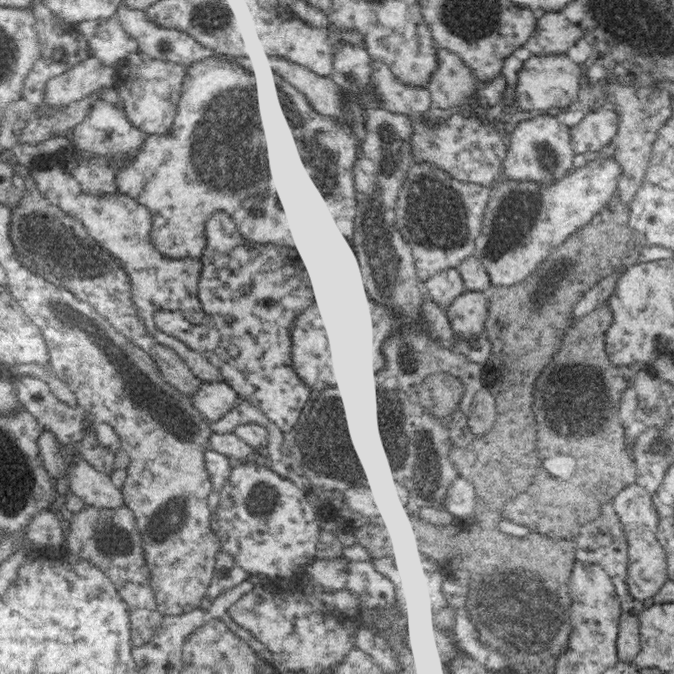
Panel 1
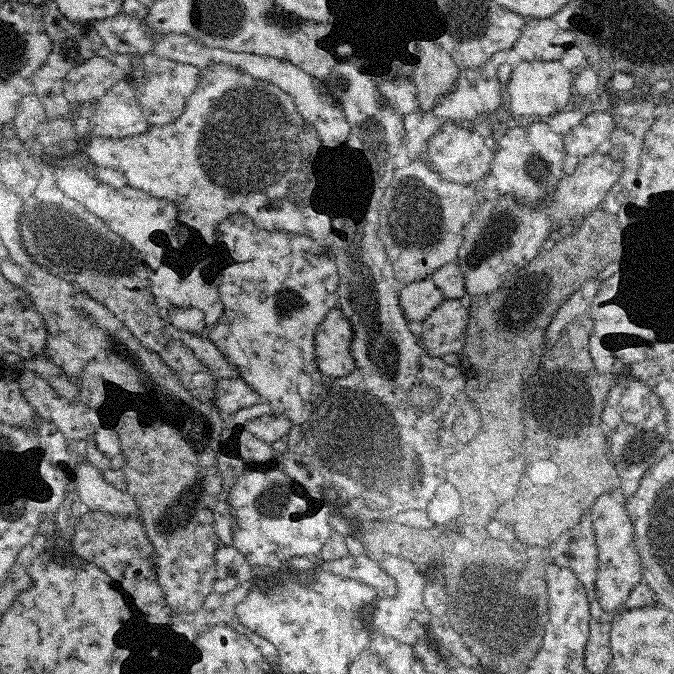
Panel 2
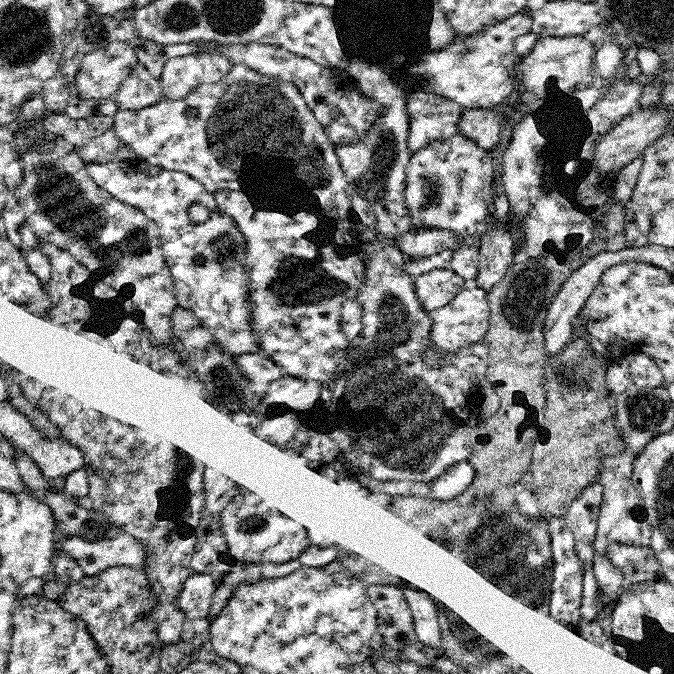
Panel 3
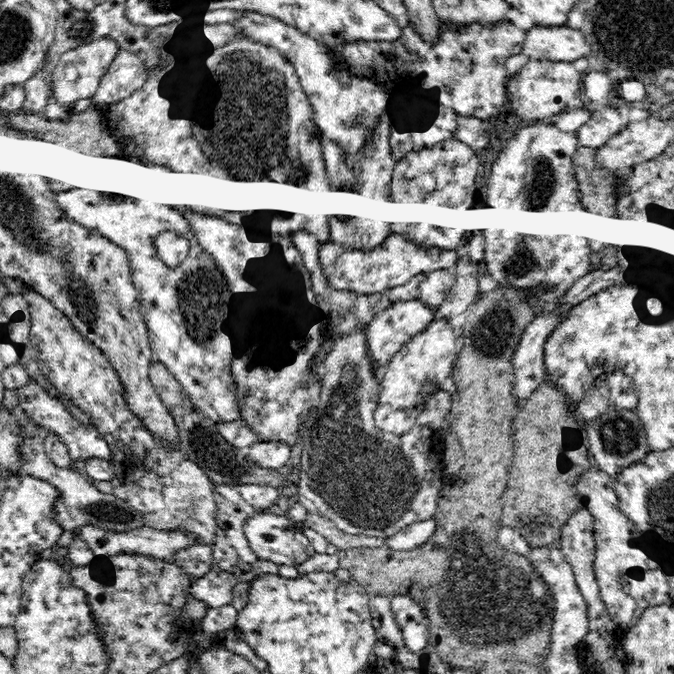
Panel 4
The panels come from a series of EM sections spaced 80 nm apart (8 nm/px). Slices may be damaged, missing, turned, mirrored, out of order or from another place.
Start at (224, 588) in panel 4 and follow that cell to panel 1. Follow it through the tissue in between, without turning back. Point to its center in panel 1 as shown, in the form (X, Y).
(228, 574)

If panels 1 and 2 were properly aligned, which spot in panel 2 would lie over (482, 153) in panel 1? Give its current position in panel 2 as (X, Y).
(468, 157)

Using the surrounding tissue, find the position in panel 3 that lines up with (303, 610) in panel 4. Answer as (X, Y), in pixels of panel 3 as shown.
(279, 607)

